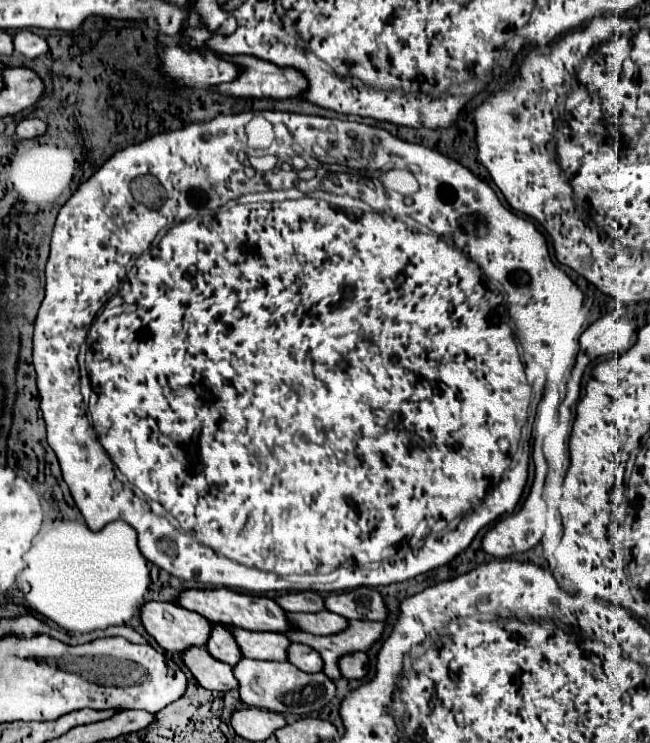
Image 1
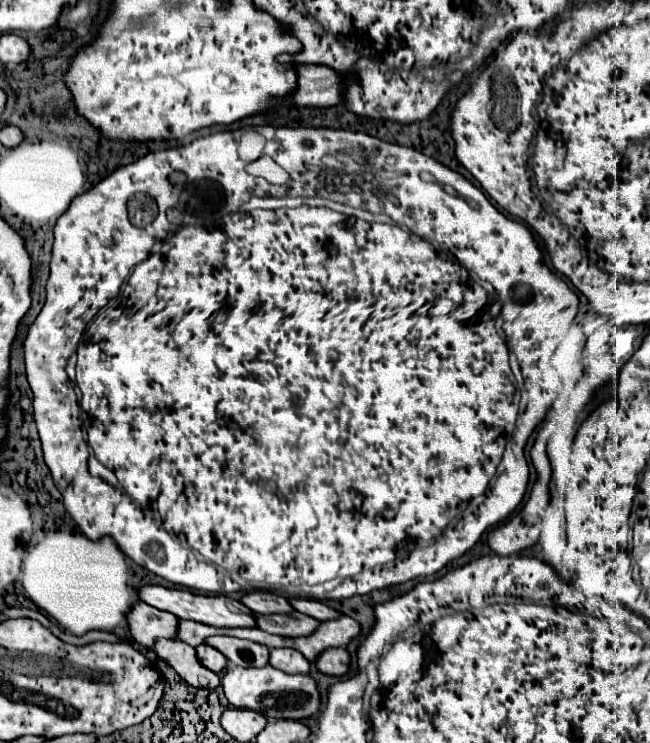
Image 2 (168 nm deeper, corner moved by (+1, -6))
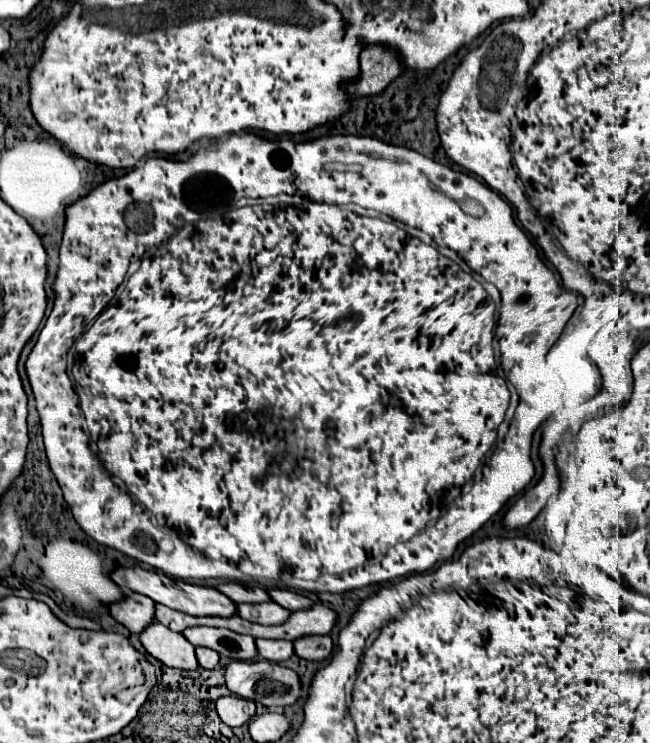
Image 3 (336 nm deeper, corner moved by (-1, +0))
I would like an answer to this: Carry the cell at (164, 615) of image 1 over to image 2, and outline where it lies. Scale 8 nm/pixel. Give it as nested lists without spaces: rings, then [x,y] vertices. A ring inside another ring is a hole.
[[[136,602],[126,618],[132,638],[144,648],[150,648],[156,638],[176,638],[178,618],[168,612],[156,610],[154,606]]]

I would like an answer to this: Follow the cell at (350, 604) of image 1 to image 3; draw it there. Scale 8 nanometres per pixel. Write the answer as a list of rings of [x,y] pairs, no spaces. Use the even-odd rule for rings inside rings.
[[[274,588],[274,590],[268,590],[268,594],[270,594],[270,598],[274,602],[278,602],[280,606],[284,606],[288,610],[294,610],[294,612],[312,608],[312,600],[310,598],[306,598],[304,594],[292,592],[292,590],[278,590],[278,588]]]

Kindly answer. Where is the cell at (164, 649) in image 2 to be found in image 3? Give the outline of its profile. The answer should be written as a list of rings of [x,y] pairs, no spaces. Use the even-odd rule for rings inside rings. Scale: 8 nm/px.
[[[158,622],[150,624],[140,634],[140,642],[150,656],[154,656],[156,660],[160,660],[170,668],[178,668],[178,670],[198,668],[194,646],[182,634],[176,634]]]

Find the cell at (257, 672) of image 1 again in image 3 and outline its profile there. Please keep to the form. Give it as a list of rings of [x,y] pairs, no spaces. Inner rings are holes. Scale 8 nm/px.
[[[234,660],[226,666],[226,686],[232,694],[252,700],[252,702],[260,702],[262,706],[290,706],[294,704],[300,696],[302,696],[302,684],[300,678],[294,670],[282,666],[282,664],[274,664],[274,662],[244,662],[244,660]]]

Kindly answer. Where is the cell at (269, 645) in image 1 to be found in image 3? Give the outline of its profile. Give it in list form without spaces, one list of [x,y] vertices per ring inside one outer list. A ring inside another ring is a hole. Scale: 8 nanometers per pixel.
[[[194,626],[182,632],[186,640],[194,646],[206,646],[216,650],[220,656],[232,660],[254,660],[258,656],[256,638],[236,634],[226,628],[208,628],[208,626]]]

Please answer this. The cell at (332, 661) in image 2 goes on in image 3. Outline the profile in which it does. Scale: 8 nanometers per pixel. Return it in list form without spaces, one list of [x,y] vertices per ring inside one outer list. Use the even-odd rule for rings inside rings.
[[[306,636],[294,642],[296,656],[312,662],[322,662],[330,658],[332,650],[334,650],[334,644],[330,636]]]

